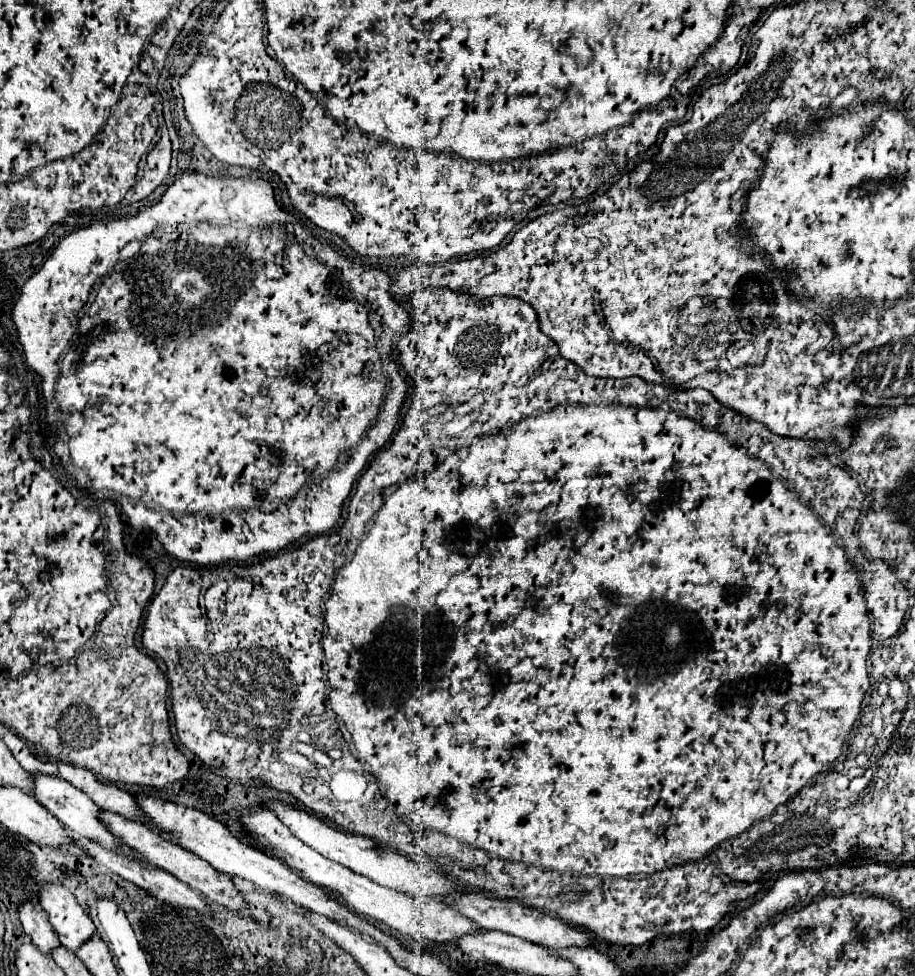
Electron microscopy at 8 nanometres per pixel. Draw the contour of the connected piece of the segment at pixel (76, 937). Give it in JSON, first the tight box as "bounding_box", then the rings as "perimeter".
{"bounding_box":[36,883,96,951],"perimeter":[[[46,883],[36,889],[40,907],[48,913],[48,919],[58,933],[60,945],[76,951],[86,939],[96,933],[92,919],[78,905],[76,897],[58,883]]]}

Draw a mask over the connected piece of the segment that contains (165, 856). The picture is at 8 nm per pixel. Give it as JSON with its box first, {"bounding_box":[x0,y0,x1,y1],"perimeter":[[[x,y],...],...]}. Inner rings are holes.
{"bounding_box":[100,811,248,911],"perimeter":[[[100,811],[100,815],[106,829],[114,831],[116,837],[124,843],[124,845],[130,845],[130,849],[134,849],[144,861],[148,861],[150,865],[154,867],[160,867],[168,873],[172,873],[174,877],[178,877],[182,883],[190,885],[190,889],[196,889],[200,891],[204,897],[228,907],[228,909],[238,909],[238,911],[248,911],[248,905],[244,901],[244,897],[240,895],[240,891],[234,887],[232,883],[232,877],[228,877],[226,873],[218,873],[216,869],[212,869],[206,861],[202,861],[200,857],[196,857],[192,851],[186,851],[182,849],[180,845],[172,843],[172,841],[166,841],[162,839],[158,833],[154,833],[152,829],[148,829],[146,825],[140,825],[140,823],[134,823],[134,821],[126,821],[124,817],[118,817],[110,811]]]}

